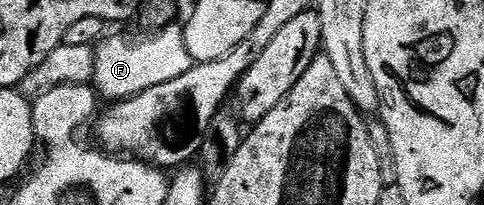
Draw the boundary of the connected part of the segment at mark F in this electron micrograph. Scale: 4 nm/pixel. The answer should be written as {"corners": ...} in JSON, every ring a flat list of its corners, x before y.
{"corners":[[173,22,167,24,165,28,158,28,151,34,144,35,148,36,142,37,141,40,132,40,129,44,120,36,110,37,111,35,109,35,95,45,93,54,94,72,91,83,97,93,103,99,105,96,108,102,125,100,127,96,137,96,142,94,142,90,150,90,153,86,162,86,162,82,174,82,174,78,182,78,182,74,186,74,186,70,192,68,194,61,190,49,186,47,186,34,184,33,183,23]]}

